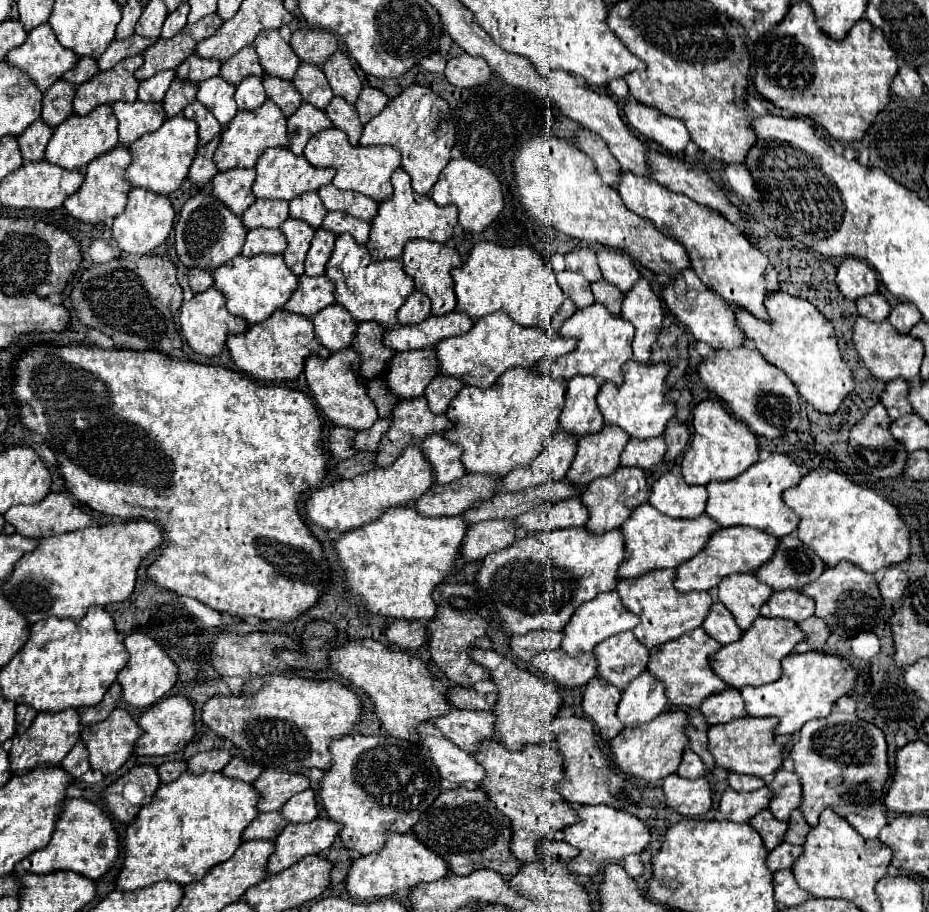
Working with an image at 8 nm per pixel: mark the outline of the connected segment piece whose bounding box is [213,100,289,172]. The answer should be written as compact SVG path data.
M265 100L263 106L259 106L257 110L253 112L237 112L235 118L223 126L221 130L221 142L215 150L215 164L217 168L223 172L223 170L229 170L229 168L237 168L237 166L243 166L243 168L253 168L259 154L265 150L265 148L271 148L271 146L287 146L289 144L289 138L287 138L287 118L283 116L283 112L279 110L277 104L273 104L271 100Z

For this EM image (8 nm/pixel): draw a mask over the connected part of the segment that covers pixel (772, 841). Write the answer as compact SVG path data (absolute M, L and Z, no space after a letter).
M765 808L759 814L755 814L749 824L753 828L757 828L757 832L763 838L763 844L767 850L773 850L775 846L779 846L783 842L783 834L787 830L787 822L779 822L777 818L773 818L773 814Z

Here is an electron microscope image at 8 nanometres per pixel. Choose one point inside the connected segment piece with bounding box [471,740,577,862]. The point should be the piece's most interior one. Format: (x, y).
(521, 785)

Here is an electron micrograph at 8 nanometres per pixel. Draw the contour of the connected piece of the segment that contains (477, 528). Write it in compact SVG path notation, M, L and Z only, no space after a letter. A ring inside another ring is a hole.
M487 520L471 524L461 542L459 564L481 560L491 552L497 552L515 542L513 520Z

